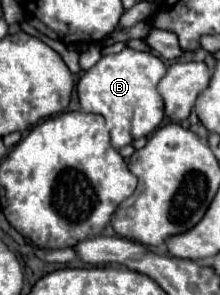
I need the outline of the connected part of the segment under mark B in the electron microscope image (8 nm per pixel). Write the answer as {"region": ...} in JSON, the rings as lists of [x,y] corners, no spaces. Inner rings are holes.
{"region":[[[125,47],[121,53],[103,55],[95,67],[85,71],[77,83],[77,95],[85,113],[103,115],[111,133],[111,145],[121,149],[139,137],[147,137],[165,119],[163,99],[157,93],[157,83],[167,73],[165,63],[147,51]]]}

